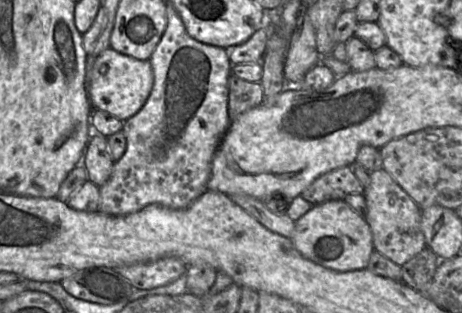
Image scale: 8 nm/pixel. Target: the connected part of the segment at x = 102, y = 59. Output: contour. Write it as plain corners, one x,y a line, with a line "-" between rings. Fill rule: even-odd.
109,47
94,61
88,82
88,96
93,109
108,112
121,121
126,121
144,106
153,84
154,75
149,59
139,60

